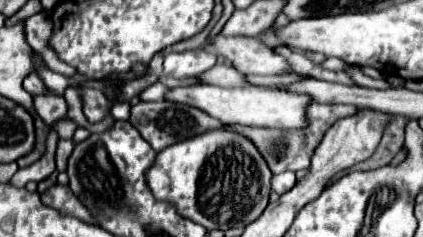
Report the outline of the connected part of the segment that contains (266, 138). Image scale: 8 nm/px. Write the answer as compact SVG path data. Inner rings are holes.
M315 103L309 107L309 127L305 131L277 131L275 129L245 129L245 127L235 127L237 131L241 131L243 135L247 135L255 145L257 149L263 153L269 169L273 173L281 173L281 171L301 171L301 169L307 169L309 167L309 161L311 161L311 155L315 151L315 147L319 145L319 141L323 139L325 131L333 125L335 119L339 117L347 117L355 113L355 107L351 105L321 105L321 103Z

